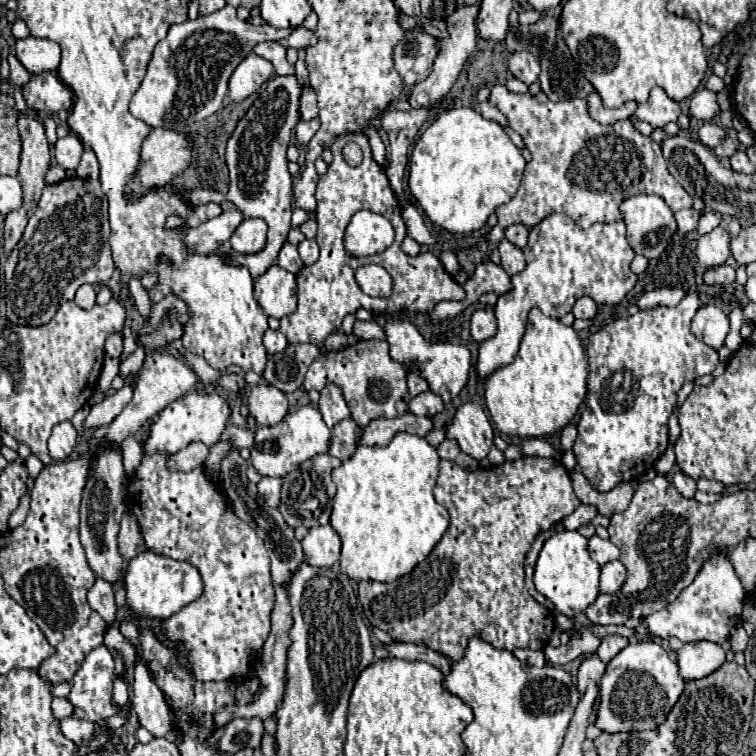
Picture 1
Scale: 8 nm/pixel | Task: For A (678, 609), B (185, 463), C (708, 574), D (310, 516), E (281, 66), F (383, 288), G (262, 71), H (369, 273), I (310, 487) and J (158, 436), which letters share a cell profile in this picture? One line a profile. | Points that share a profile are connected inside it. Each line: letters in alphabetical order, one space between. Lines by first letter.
A C
B
D I
E
F H
G
J

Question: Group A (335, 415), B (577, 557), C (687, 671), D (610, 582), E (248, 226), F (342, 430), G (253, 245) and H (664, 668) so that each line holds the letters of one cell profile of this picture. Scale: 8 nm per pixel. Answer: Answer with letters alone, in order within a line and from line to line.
A
B
C
D
E G
F
H

